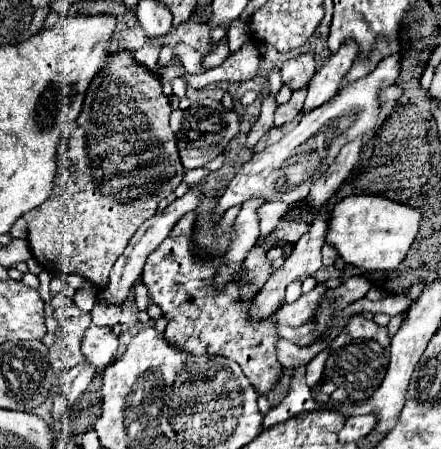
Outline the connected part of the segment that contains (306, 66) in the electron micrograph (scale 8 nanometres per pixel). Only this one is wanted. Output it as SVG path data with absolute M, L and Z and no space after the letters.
M299 54L281 66L283 84L289 86L291 90L303 88L315 76L315 72L317 72L317 66L313 60L313 54Z

